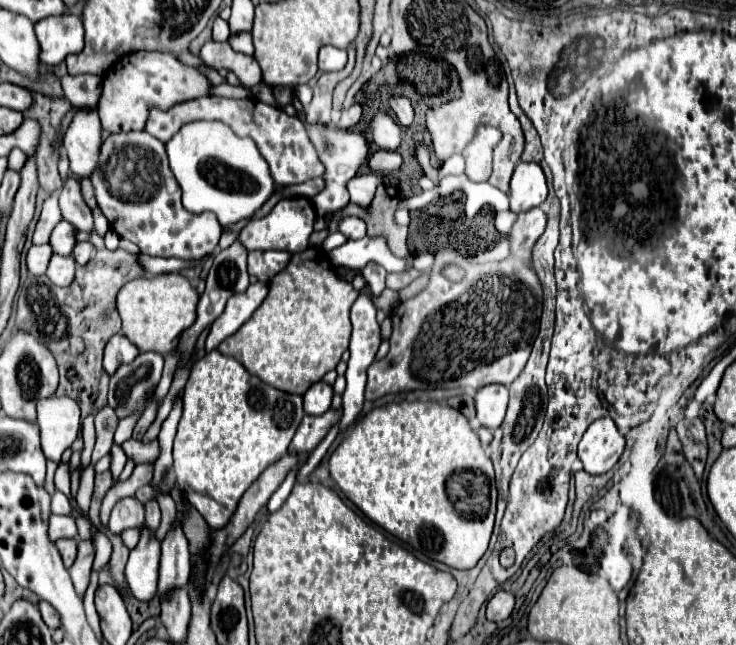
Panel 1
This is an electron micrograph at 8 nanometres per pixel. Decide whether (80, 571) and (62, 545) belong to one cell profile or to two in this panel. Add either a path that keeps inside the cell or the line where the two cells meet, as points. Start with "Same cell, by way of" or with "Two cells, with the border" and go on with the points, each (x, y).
Two cells, with the border (68, 569), (71, 569), (71, 566), (75, 563), (78, 554), (79, 541)

